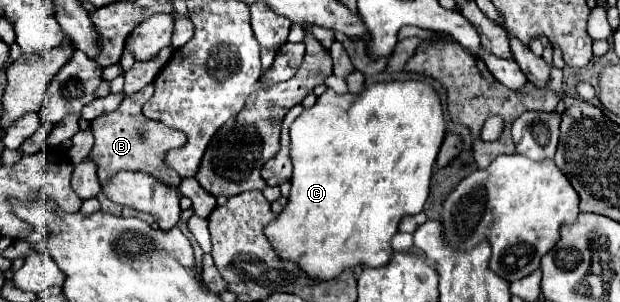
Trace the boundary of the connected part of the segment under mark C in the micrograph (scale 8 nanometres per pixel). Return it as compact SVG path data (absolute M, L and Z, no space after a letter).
M393 81L393 83L373 83L365 87L363 93L353 95L345 93L339 95L331 89L327 89L321 97L317 97L317 103L311 109L303 109L303 113L297 117L297 121L291 125L291 159L293 159L293 177L291 177L291 193L287 197L285 209L267 225L263 231L267 241L271 241L271 249L283 257L283 261L299 263L299 269L307 273L307 277L319 277L321 281L329 281L339 277L345 269L353 269L357 265L365 267L383 267L391 261L393 249L391 249L391 239L397 233L397 225L403 215L409 213L421 213L423 205L429 195L429 183L431 183L431 173L433 165L439 153L439 147L445 139L445 121L443 121L443 109L437 93L425 85L423 81Z

